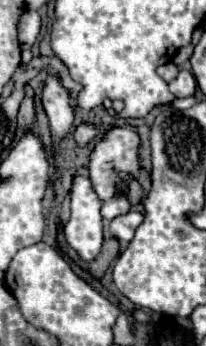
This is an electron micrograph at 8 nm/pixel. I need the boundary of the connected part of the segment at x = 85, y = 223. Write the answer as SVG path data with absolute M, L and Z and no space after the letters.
M74 177L72 183L72 215L64 227L64 235L82 261L92 261L102 247L102 215L100 199L92 191L88 177Z

